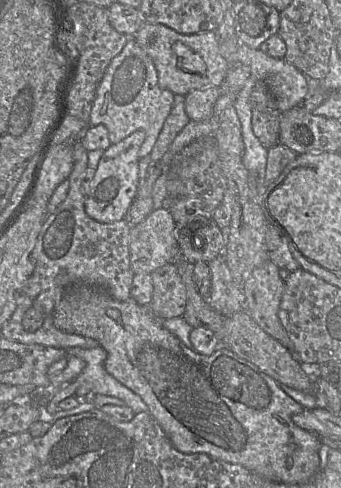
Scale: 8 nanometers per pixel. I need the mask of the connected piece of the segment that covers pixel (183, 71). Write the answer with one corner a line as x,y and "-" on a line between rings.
146,23
132,38
152,59
159,86
174,94
185,96
195,89
220,87
229,70
227,61
220,53
215,31
180,34
162,24

